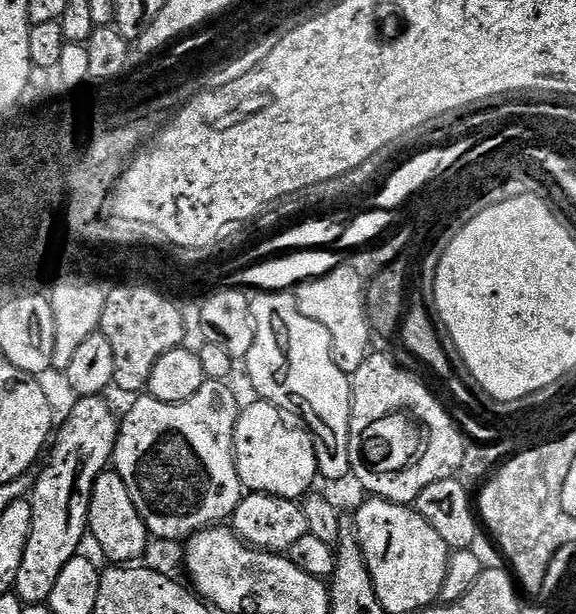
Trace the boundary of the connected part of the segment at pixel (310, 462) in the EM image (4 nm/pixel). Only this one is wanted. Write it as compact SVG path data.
M253 400L253 405L244 405L240 410L240 418L236 420L234 431L234 451L236 452L236 470L245 490L253 493L269 493L275 497L284 497L288 501L303 498L318 481L316 472L316 456L312 435L307 429L297 427L291 429L289 418L281 413L269 401Z

